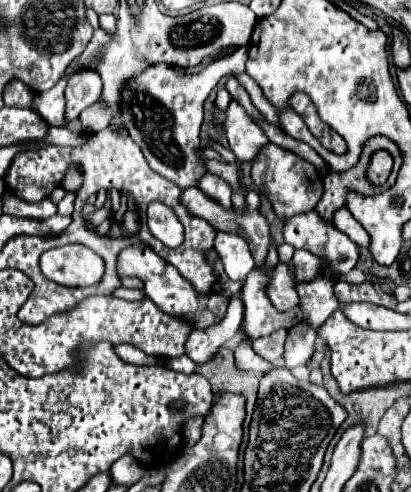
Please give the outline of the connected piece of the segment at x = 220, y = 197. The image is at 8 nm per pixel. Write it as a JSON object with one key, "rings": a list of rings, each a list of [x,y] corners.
{"rings":[[[209,174],[209,176],[201,178],[199,188],[201,188],[207,196],[211,196],[213,200],[217,200],[223,208],[231,208],[231,188],[229,188],[229,184],[227,184],[225,180],[221,180],[219,176]]]}

